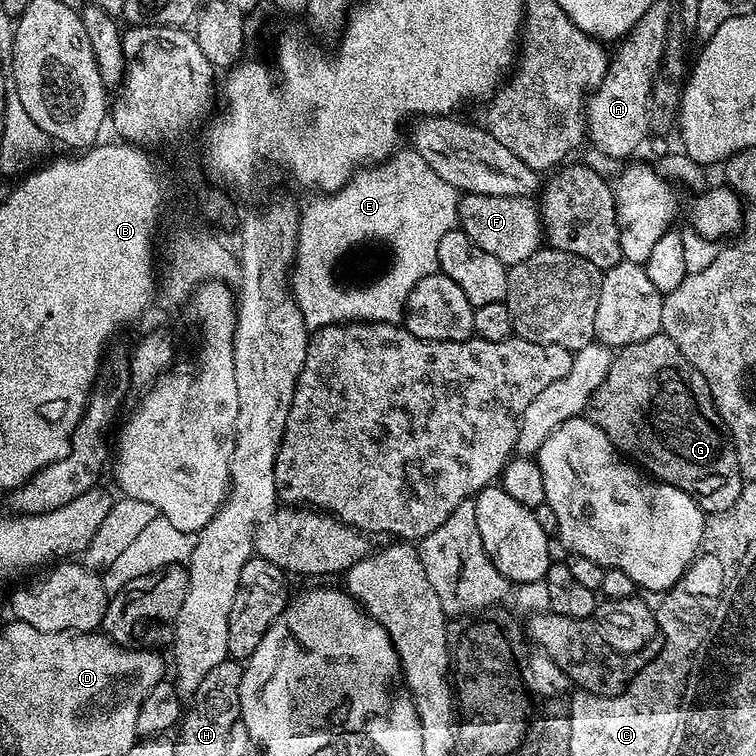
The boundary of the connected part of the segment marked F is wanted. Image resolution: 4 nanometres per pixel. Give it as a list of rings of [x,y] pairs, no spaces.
[[[470,193],[460,197],[459,227],[486,254],[494,254],[498,262],[509,266],[526,262],[530,254],[542,247],[542,225],[537,201],[526,197],[494,197],[490,194]]]

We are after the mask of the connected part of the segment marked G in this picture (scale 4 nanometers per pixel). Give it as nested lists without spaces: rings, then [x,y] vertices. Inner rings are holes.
[[[657,334],[619,349],[613,355],[610,374],[606,374],[602,386],[594,390],[586,415],[610,438],[617,452],[635,461],[647,475],[690,494],[705,514],[725,512],[738,502],[738,494],[746,481],[740,474],[736,449],[722,427],[710,386],[706,386],[706,378],[698,374],[668,336]]]

